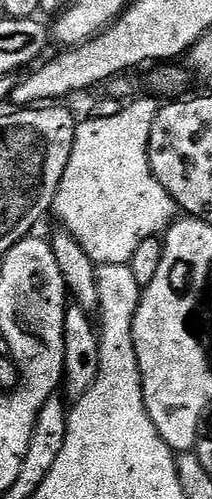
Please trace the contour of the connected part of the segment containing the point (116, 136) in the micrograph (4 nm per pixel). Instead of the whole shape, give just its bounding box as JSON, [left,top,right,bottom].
[53,98,177,265]

